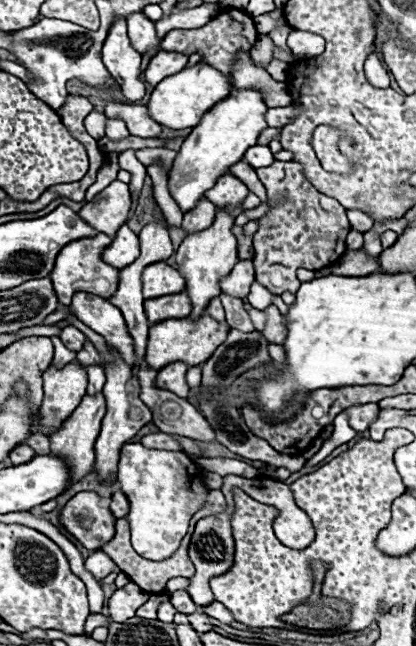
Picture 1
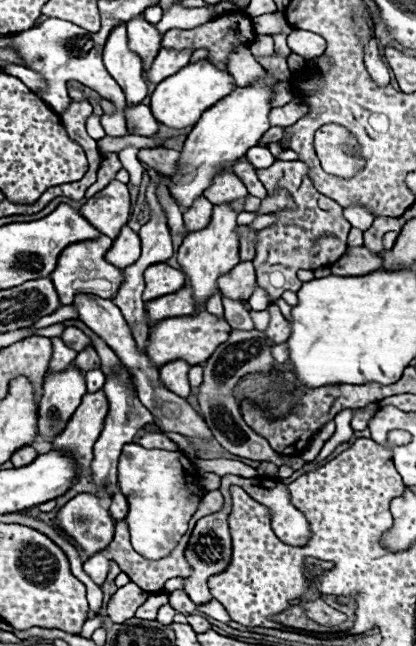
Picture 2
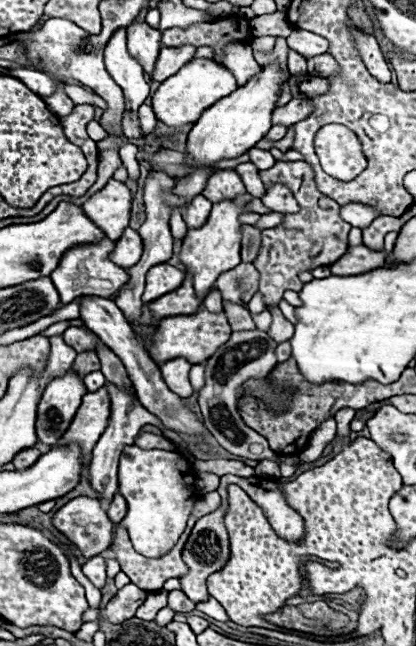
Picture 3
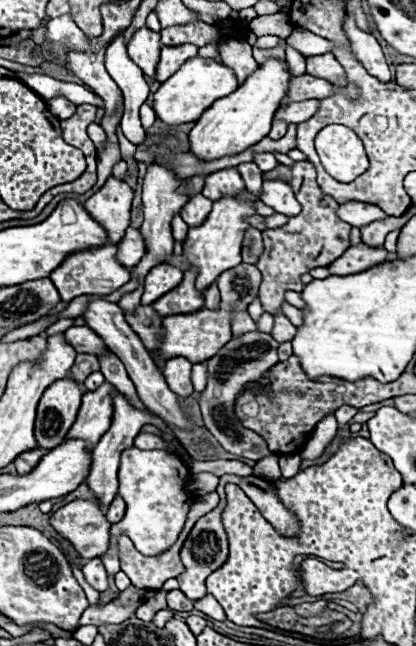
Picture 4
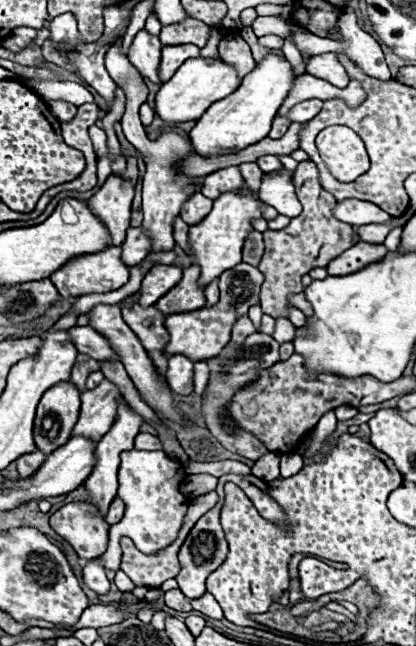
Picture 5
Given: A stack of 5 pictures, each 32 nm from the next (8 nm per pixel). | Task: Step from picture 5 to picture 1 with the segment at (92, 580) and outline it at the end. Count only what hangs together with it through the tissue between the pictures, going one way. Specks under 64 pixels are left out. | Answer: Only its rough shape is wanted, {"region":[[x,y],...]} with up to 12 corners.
{"region":[[102,550],[86,556],[86,568],[100,580],[116,570]]}

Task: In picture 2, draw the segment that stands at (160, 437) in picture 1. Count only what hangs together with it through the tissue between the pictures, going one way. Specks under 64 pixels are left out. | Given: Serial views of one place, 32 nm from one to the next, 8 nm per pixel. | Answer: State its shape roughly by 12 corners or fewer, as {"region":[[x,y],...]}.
{"region":[[144,434],[138,442],[144,448],[178,450],[166,434]]}

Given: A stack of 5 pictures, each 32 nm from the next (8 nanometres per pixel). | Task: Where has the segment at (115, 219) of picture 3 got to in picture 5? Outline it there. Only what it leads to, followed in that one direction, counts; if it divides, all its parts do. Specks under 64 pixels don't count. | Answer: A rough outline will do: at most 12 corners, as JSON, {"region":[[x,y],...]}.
{"region":[[118,176],[88,200],[112,244],[130,228],[134,186]]}

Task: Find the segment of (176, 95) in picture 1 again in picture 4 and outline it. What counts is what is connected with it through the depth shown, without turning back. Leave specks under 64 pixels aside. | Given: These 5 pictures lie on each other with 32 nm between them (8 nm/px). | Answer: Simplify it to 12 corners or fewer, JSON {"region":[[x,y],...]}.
{"region":[[192,58],[156,90],[170,126],[196,122],[238,80],[212,58]]}

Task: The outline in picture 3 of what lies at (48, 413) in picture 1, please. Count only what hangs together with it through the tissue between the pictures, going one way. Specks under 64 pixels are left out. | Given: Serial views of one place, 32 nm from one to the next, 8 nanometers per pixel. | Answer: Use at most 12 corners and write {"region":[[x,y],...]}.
{"region":[[52,378],[38,404],[36,434],[54,446],[70,426],[84,380]]}

